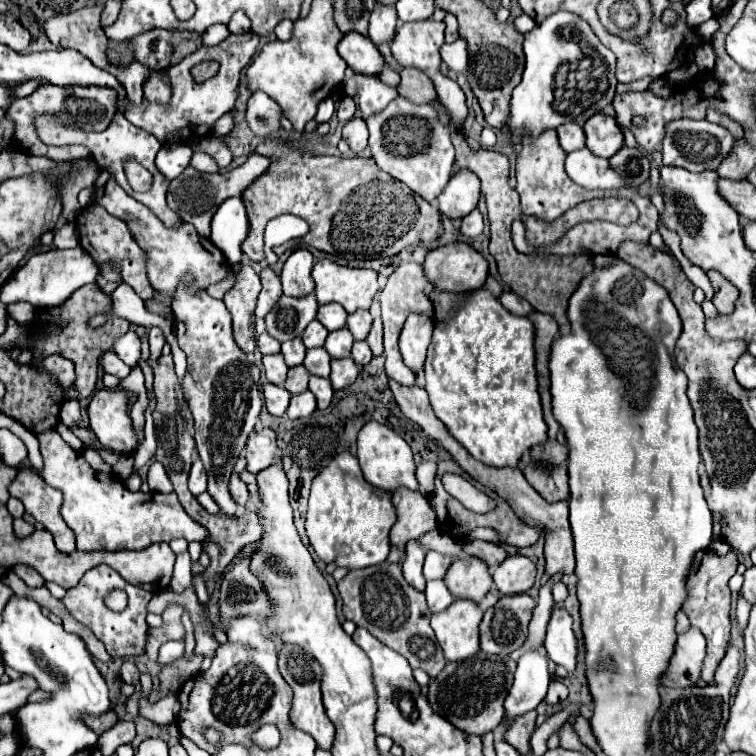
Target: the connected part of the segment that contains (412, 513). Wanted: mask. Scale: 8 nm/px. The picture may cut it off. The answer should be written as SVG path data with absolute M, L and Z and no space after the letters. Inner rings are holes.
M408 488L392 492L392 502L398 520L390 530L390 544L404 550L408 540L434 528L434 510L420 492L412 492Z

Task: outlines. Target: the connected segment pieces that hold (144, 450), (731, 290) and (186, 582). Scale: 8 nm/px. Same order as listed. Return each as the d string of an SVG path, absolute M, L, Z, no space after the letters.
M147 391L147 396L150 400L149 408L145 412L145 439L144 442L138 446L136 453L134 453L133 473L144 466L156 453L157 442L155 436L154 422L152 412L156 407L156 396L154 391Z
M708 270L708 278L710 278L712 288L716 290L716 294L712 298L714 306L718 308L720 314L730 314L734 308L734 302L738 298L738 290L716 270Z
M188 552L178 554L178 558L176 558L176 566L174 566L174 576L172 576L172 582L170 582L172 590L182 592L184 588L190 586L190 582L192 582L190 562L192 562L192 560L190 560L190 554L188 554Z

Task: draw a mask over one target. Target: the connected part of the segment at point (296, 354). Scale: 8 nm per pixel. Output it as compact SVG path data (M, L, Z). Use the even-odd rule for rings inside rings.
M292 338L282 344L282 356L290 368L300 366L304 362L304 354L306 354L306 348L302 344L302 338Z

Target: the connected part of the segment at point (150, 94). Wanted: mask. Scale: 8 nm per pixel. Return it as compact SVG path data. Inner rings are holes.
M152 72L152 76L148 78L148 82L144 84L144 96L148 100L156 100L156 102L168 102L168 96L170 94L170 84L168 80L162 76L162 72Z

